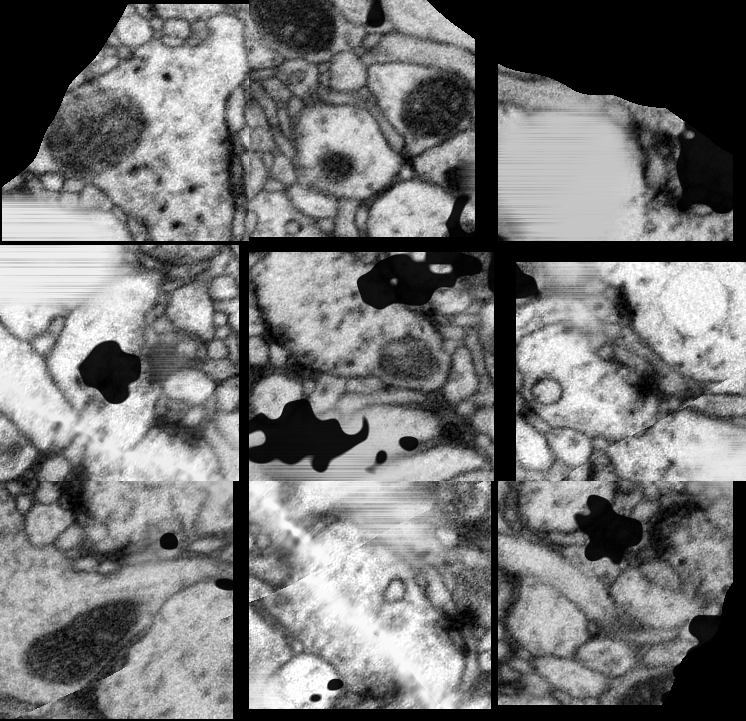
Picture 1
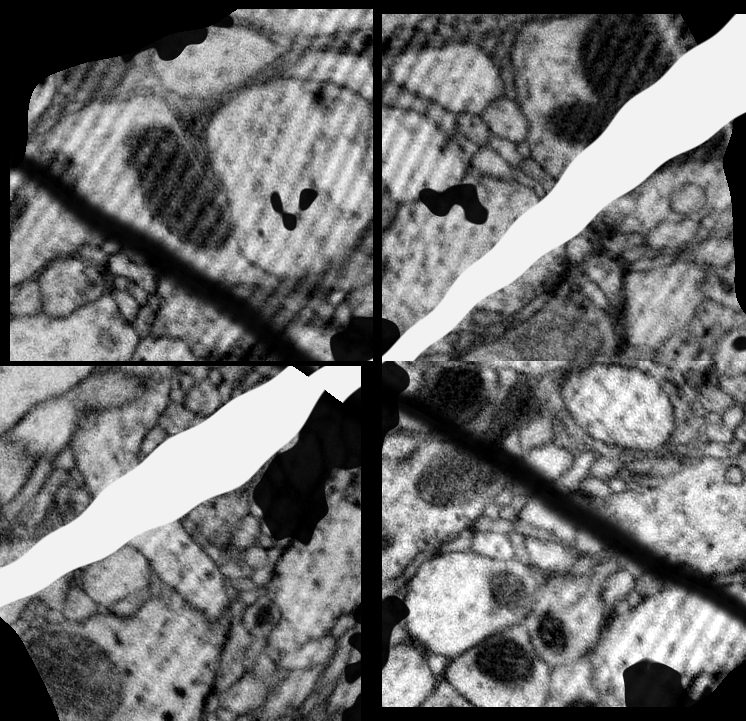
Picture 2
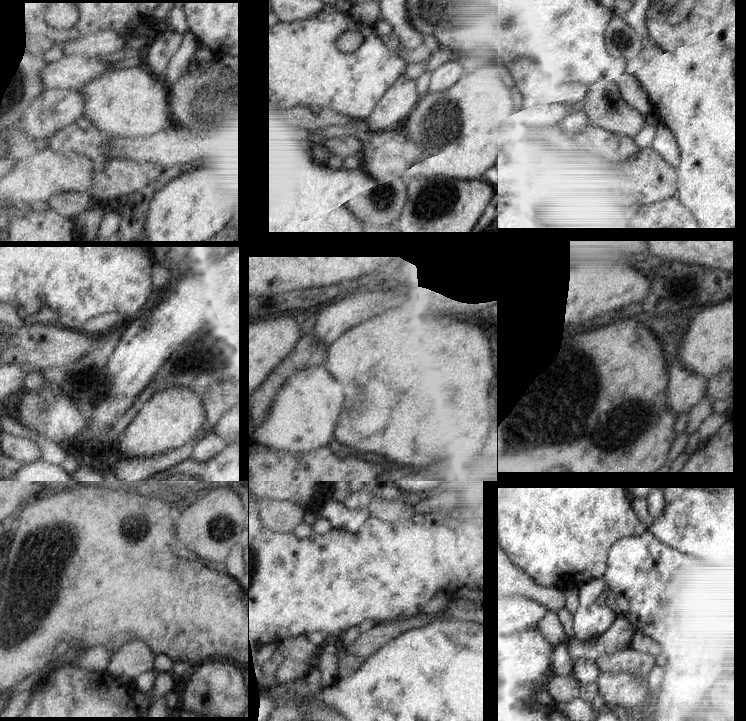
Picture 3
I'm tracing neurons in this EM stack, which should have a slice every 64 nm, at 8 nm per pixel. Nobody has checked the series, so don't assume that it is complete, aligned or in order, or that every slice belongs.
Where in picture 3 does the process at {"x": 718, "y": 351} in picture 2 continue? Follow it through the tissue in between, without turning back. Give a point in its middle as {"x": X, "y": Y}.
{"x": 35, "y": 179}

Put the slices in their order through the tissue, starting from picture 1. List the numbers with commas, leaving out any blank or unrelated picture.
1, 3, 2

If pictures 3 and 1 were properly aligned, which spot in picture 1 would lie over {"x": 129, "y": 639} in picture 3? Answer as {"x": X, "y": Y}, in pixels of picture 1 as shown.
{"x": 42, "y": 538}

